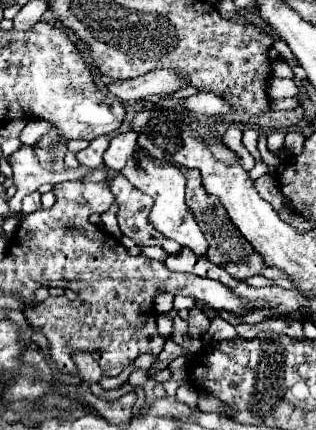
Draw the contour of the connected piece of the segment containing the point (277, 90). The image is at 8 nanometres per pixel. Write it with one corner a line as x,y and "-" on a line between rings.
272,79
268,87
270,99
282,99
282,97
294,97
298,95
298,87
292,79

